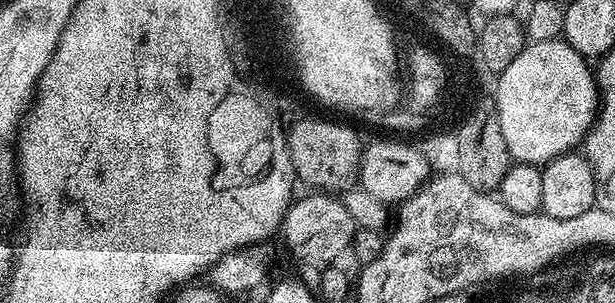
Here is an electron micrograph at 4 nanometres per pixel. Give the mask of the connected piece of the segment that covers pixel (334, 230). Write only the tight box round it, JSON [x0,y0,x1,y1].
[281,193,357,265]

